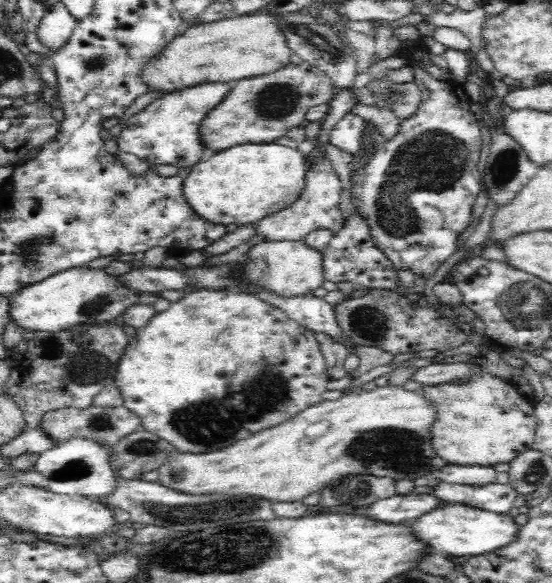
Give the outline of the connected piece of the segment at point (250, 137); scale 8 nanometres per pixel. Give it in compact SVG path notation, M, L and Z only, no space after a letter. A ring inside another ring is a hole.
M288 62L270 74L252 75L234 82L226 98L202 120L200 132L207 149L213 152L238 144L273 143L286 137L291 128L300 127L308 109L330 103L337 92L328 75L312 63Z

